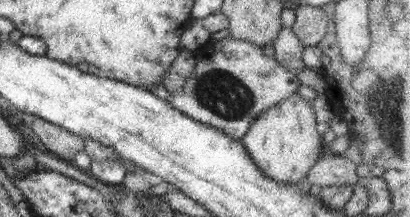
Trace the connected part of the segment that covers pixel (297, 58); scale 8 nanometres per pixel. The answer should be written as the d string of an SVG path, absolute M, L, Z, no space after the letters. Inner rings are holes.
M283 27L279 31L277 39L273 42L273 48L275 49L275 61L289 71L297 74L305 69L302 54L306 47L289 27Z

